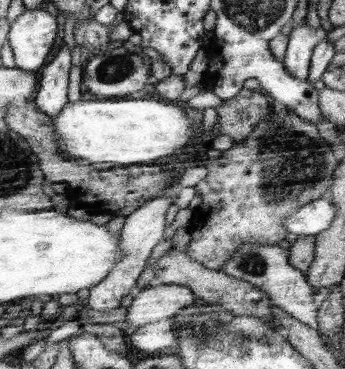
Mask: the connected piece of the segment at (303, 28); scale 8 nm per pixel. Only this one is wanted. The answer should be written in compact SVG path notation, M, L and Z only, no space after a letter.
M306 20L302 24L293 25L282 61L285 63L286 70L298 81L308 81L314 49L327 37L327 34L322 27L315 29L308 26Z

